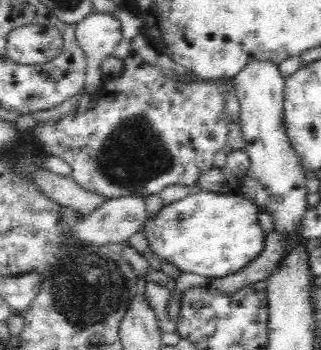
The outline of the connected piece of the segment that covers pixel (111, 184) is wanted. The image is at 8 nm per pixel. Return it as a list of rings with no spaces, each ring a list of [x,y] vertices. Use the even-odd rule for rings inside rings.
[[[131,51],[130,56],[123,58],[123,71],[119,77],[114,77],[114,80],[106,80],[98,91],[98,101],[100,104],[94,110],[88,110],[86,114],[70,113],[66,118],[59,122],[44,122],[36,123],[33,128],[33,136],[35,142],[38,142],[40,149],[46,151],[46,154],[51,156],[61,157],[68,165],[72,167],[71,177],[82,187],[90,192],[104,196],[106,199],[120,198],[122,196],[150,196],[150,194],[158,194],[160,190],[172,184],[180,184],[180,186],[189,186],[194,189],[196,180],[200,176],[200,172],[204,172],[206,168],[213,166],[215,154],[222,151],[227,145],[226,134],[228,134],[227,120],[223,114],[225,99],[223,95],[233,89],[233,82],[229,80],[228,84],[218,84],[210,81],[197,80],[194,82],[180,82],[174,78],[168,79],[163,75],[163,71],[159,67],[149,65],[140,55]]]

